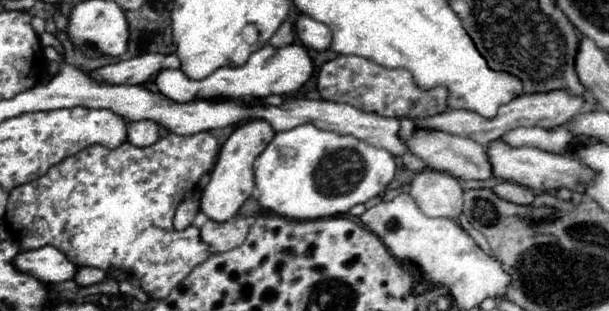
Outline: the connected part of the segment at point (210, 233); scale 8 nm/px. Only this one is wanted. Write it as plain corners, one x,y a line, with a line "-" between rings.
236,218
224,224
208,220
206,224
200,226
200,236
204,238
204,242
208,242
208,248
214,254
218,254
240,246
248,234
248,228
250,228
248,220
244,218

